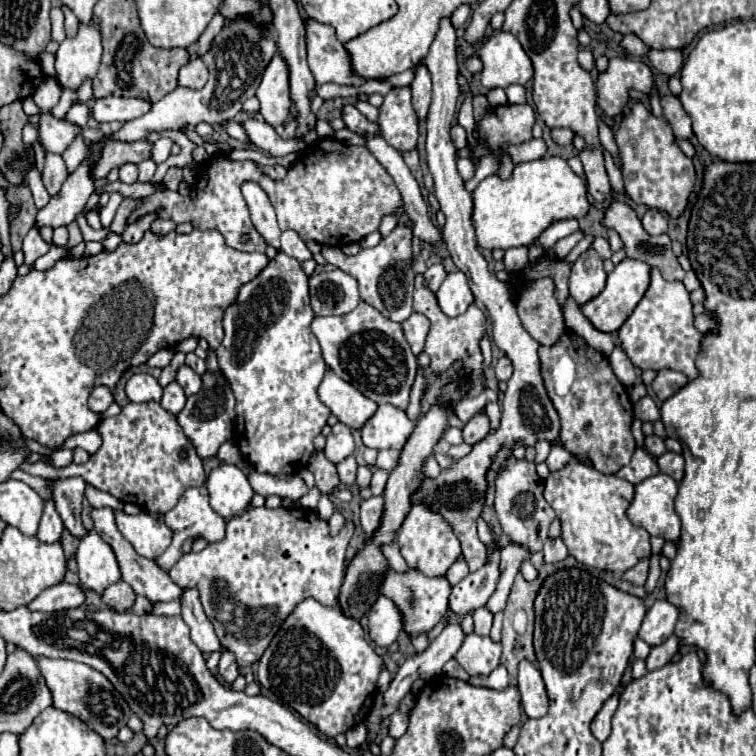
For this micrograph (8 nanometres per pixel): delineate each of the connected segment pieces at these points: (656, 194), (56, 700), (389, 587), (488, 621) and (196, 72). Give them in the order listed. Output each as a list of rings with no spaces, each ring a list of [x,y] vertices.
[[[637,102],[631,114],[625,116],[615,132],[615,142],[623,156],[623,182],[625,192],[635,204],[645,204],[657,208],[669,216],[679,216],[687,204],[687,196],[695,182],[695,168],[691,158],[687,158],[675,144],[675,136],[663,118],[655,118],[645,104]]]
[[[39,658],[39,668],[47,680],[47,686],[53,694],[53,706],[77,716],[83,720],[91,730],[95,730],[105,742],[113,740],[119,734],[119,728],[125,726],[131,718],[131,710],[123,696],[113,688],[113,684],[97,670],[87,664],[71,662],[71,660],[53,660],[53,658]]]
[[[389,568],[379,592],[385,596],[391,596],[391,600],[395,600],[395,604],[403,612],[403,630],[407,634],[415,636],[421,632],[429,632],[445,616],[447,606],[449,606],[451,584],[445,576],[427,578],[427,576],[419,576],[419,572],[415,572],[415,570],[409,570],[405,574],[397,574],[395,570]]]
[[[485,606],[477,608],[473,612],[473,618],[475,618],[475,634],[487,636],[491,630],[491,624],[493,624],[493,614],[489,612],[489,608],[485,608]]]
[[[193,58],[179,70],[179,86],[199,90],[207,82],[207,68],[201,58]]]

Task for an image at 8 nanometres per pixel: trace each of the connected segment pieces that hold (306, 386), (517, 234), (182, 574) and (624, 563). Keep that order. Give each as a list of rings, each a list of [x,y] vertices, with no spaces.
[[[277,254],[255,280],[247,282],[239,290],[237,302],[231,304],[223,316],[225,338],[217,348],[217,360],[237,400],[237,428],[233,432],[233,440],[239,446],[243,458],[257,472],[273,476],[301,472],[315,452],[313,438],[321,432],[321,428],[327,424],[327,418],[331,416],[329,408],[317,396],[317,386],[319,380],[323,380],[327,366],[321,356],[321,346],[311,332],[313,318],[307,274],[303,272],[301,262],[287,254]]]
[[[545,156],[535,162],[517,164],[509,180],[487,176],[473,190],[473,220],[477,228],[477,244],[481,248],[517,248],[531,246],[537,238],[559,220],[587,216],[591,204],[587,200],[587,178],[577,176],[567,160]]]
[[[267,506],[247,508],[243,514],[227,520],[227,532],[223,540],[209,544],[205,550],[197,554],[189,552],[181,556],[179,562],[169,570],[169,576],[181,588],[185,586],[199,588],[203,610],[207,612],[207,618],[215,626],[215,634],[221,640],[221,646],[231,650],[237,658],[237,664],[243,668],[257,662],[263,656],[265,648],[279,630],[279,624],[283,624],[283,618],[291,614],[291,608],[295,608],[299,600],[315,598],[323,606],[337,604],[345,570],[345,552],[353,536],[353,530],[355,524],[345,522],[341,532],[337,536],[331,536],[327,520],[321,520],[315,510],[305,508],[273,510]]]
[[[579,460],[569,462],[565,468],[551,472],[545,480],[545,500],[561,520],[561,536],[575,556],[585,566],[599,570],[611,570],[623,574],[633,568],[639,560],[651,556],[649,532],[641,526],[631,524],[627,508],[635,496],[635,486],[617,476],[607,476]]]

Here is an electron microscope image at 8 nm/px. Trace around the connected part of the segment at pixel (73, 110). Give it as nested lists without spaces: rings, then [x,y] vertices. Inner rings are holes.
[[[83,102],[73,104],[73,106],[69,108],[67,116],[65,116],[65,120],[71,120],[71,122],[75,122],[75,124],[79,124],[79,126],[85,126],[87,118],[89,118],[89,108],[87,108]]]

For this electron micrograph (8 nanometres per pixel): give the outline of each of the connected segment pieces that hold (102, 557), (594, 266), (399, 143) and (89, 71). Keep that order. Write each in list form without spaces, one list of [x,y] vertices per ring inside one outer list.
[[[91,528],[77,548],[77,566],[81,586],[87,590],[103,592],[109,584],[121,580],[119,564],[115,560],[113,548]]]
[[[589,248],[571,266],[569,292],[577,304],[585,304],[587,300],[591,300],[591,296],[597,296],[603,290],[605,278],[607,274],[603,270],[601,256],[593,248]]]
[[[397,86],[379,108],[379,126],[383,138],[399,152],[417,146],[417,114],[411,106],[411,88]]]
[[[79,24],[75,38],[63,40],[55,54],[55,78],[61,90],[79,90],[81,84],[93,78],[101,64],[101,36],[91,24]]]

